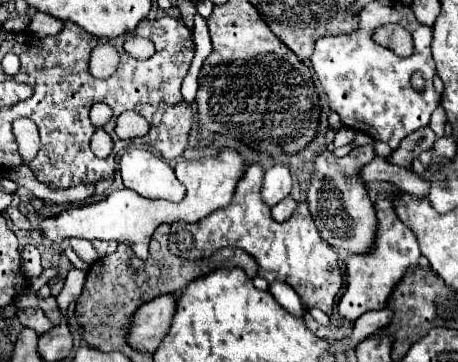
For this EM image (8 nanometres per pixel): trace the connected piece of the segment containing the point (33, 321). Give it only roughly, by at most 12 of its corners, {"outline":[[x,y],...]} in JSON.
{"outline":[[18,309],[24,327],[40,335],[52,329],[42,309]]}

